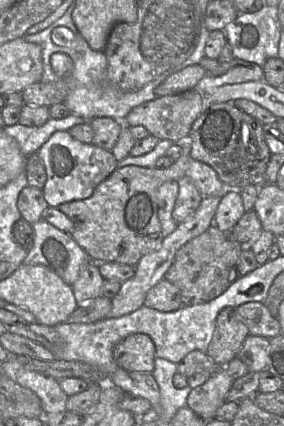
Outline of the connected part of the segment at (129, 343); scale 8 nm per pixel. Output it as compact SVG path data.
M143 333L126 336L113 349L115 366L127 371L152 373L155 358L154 342Z

